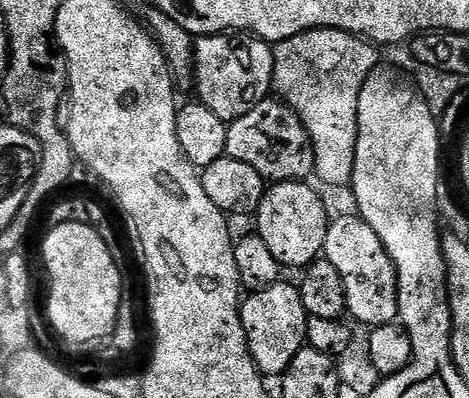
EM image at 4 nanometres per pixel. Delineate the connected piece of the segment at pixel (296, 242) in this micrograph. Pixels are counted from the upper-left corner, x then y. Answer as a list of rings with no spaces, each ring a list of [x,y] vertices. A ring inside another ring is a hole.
[[[308,181],[278,182],[270,185],[266,189],[263,200],[259,204],[255,215],[255,221],[257,221],[255,232],[265,241],[267,248],[271,248],[271,252],[275,255],[275,260],[279,260],[282,267],[285,268],[289,268],[289,266],[308,268],[318,258],[322,257],[325,249],[331,214],[325,211],[324,200],[309,185]]]

